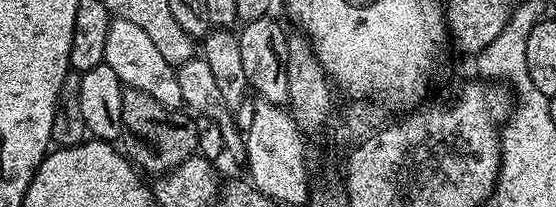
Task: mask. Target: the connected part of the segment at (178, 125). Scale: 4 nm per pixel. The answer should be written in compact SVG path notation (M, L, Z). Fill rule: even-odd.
M133 87L124 88L120 126L126 139L128 135L127 154L141 172L149 171L152 177L173 171L178 165L182 165L182 161L197 154L198 133L195 118L180 109L171 112L172 119L168 119L168 115L170 115L169 108L154 101L154 97L150 97L148 93L142 93L140 89Z

